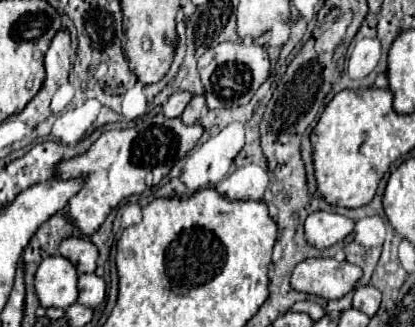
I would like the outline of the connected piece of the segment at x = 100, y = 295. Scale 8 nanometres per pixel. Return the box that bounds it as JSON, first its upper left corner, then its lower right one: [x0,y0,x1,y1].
[79,273,105,309]

